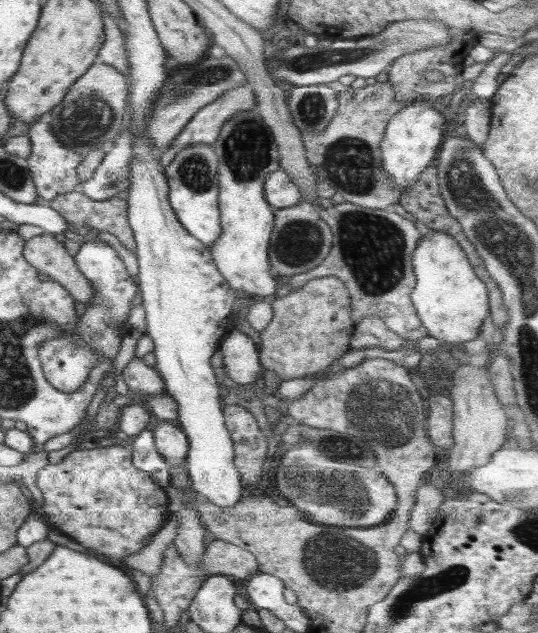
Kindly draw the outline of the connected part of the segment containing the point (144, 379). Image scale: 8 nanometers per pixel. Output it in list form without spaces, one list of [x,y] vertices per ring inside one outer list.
[[[134,356],[121,372],[123,381],[131,391],[131,394],[116,395],[113,399],[113,402],[122,408],[134,403],[133,397],[137,395],[160,394],[165,388],[165,382],[159,371],[149,366],[144,358]]]

